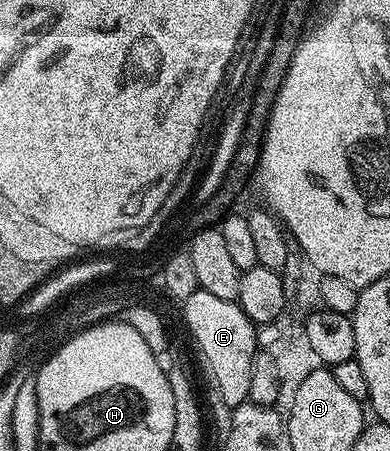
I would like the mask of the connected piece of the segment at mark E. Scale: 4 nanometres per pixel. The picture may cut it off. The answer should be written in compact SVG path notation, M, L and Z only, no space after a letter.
M197 290L181 303L186 326L198 345L204 361L210 365L210 374L218 385L218 394L226 408L247 401L255 355L259 352L258 330L237 302L219 300L212 292Z

